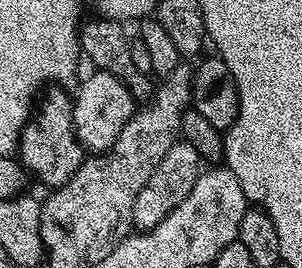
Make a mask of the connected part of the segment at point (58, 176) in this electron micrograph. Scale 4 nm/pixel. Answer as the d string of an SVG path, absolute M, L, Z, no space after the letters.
M49 86L39 96L32 114L28 116L28 123L20 134L18 144L19 162L31 174L33 171L48 186L48 189L55 189L61 187L64 183L68 183L70 177L74 177L74 173L86 158L86 152L81 147L74 129L72 101L73 96L69 92L67 95L64 89L59 86Z

